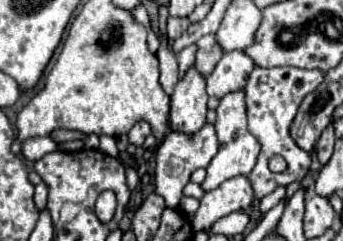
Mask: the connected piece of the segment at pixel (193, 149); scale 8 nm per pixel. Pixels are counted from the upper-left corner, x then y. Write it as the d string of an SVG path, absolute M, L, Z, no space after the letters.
M206 123L198 133L194 135L184 135L178 131L172 131L170 135L164 137L162 145L158 147L156 153L156 193L164 197L166 207L176 209L180 199L182 199L182 189L184 185L190 181L190 175L200 169L200 167L208 167L208 163L212 161L212 157L218 153L218 139L216 139L216 131L214 125Z

